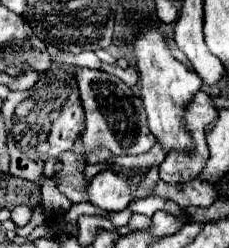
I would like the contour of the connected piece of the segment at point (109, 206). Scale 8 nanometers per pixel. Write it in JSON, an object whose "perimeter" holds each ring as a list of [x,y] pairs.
{"perimeter":[[[103,171],[89,181],[89,201],[107,211],[123,211],[133,201],[133,185],[119,171]]]}

